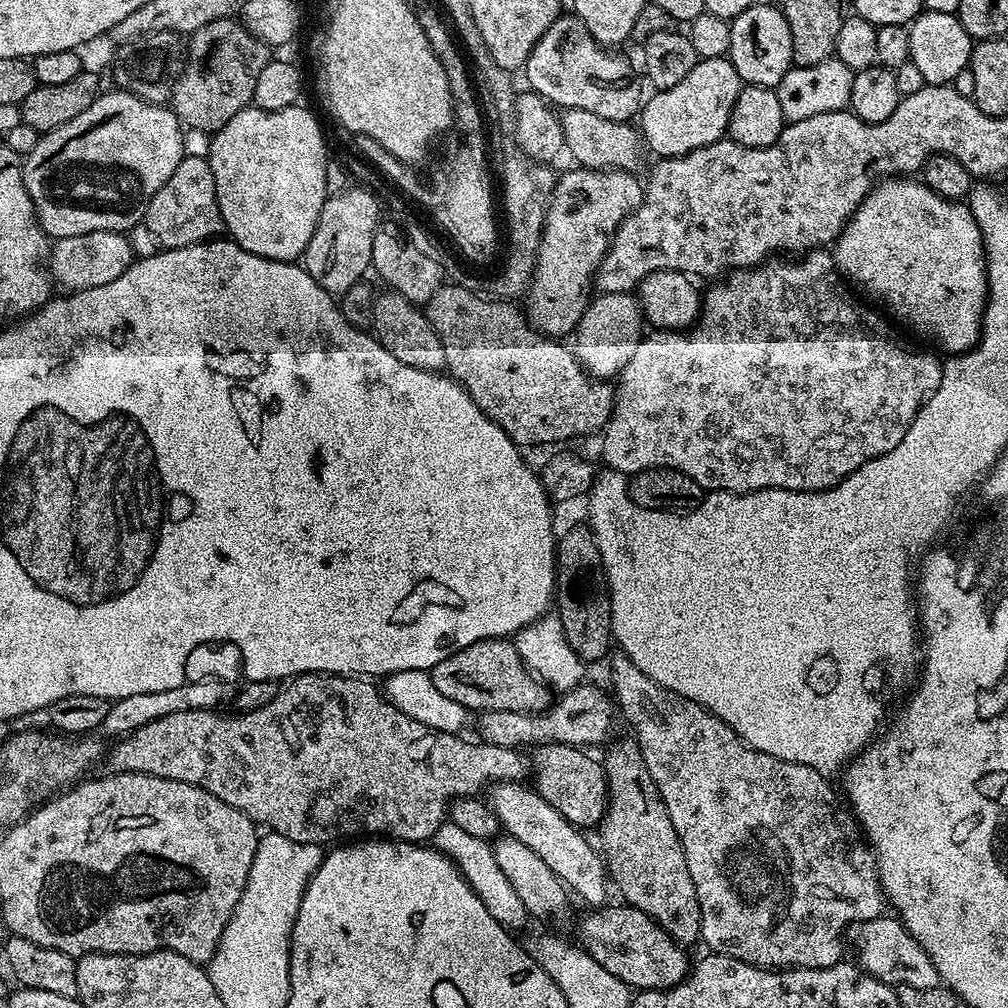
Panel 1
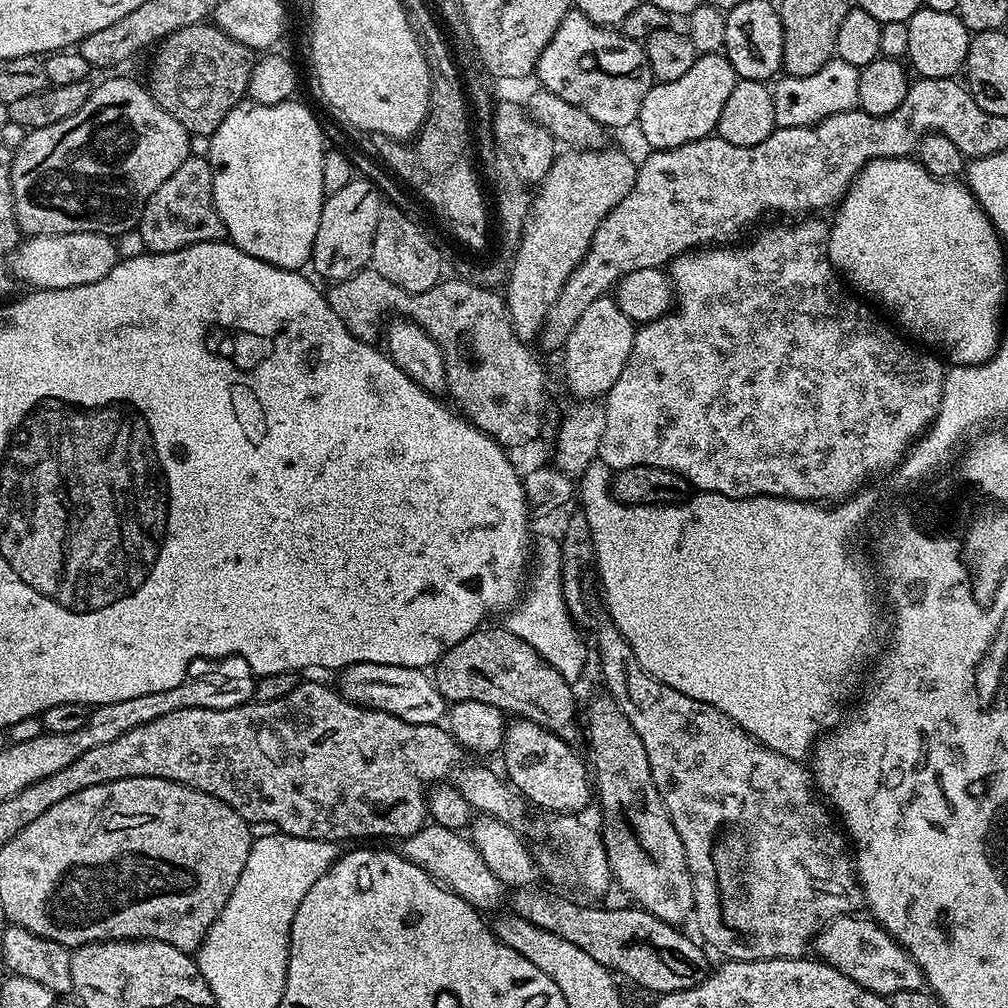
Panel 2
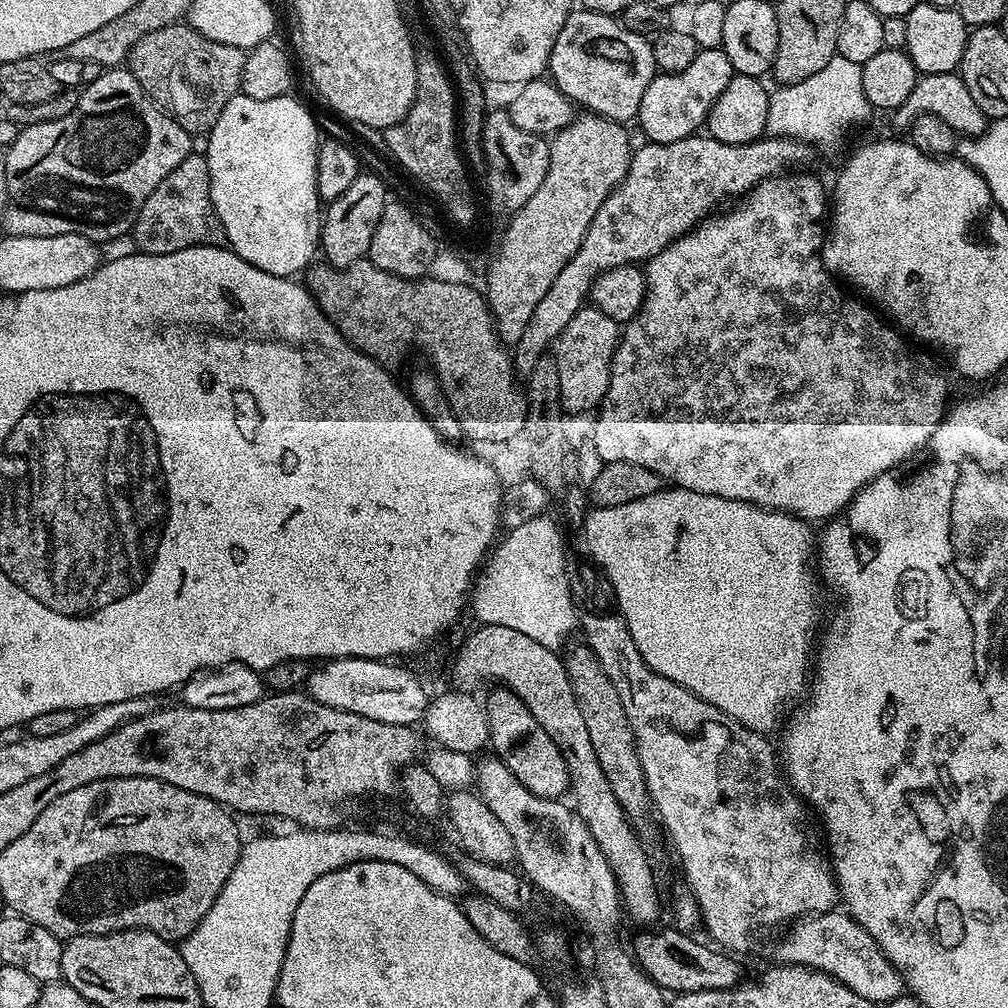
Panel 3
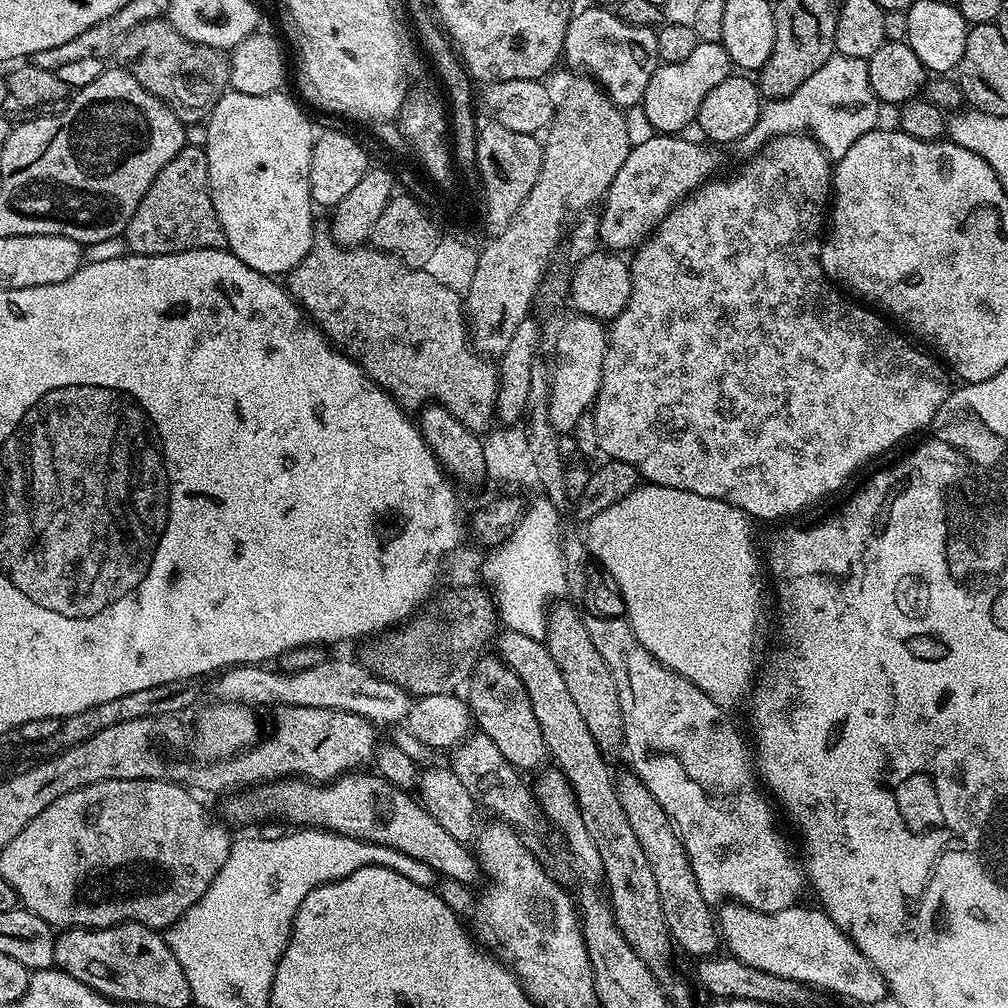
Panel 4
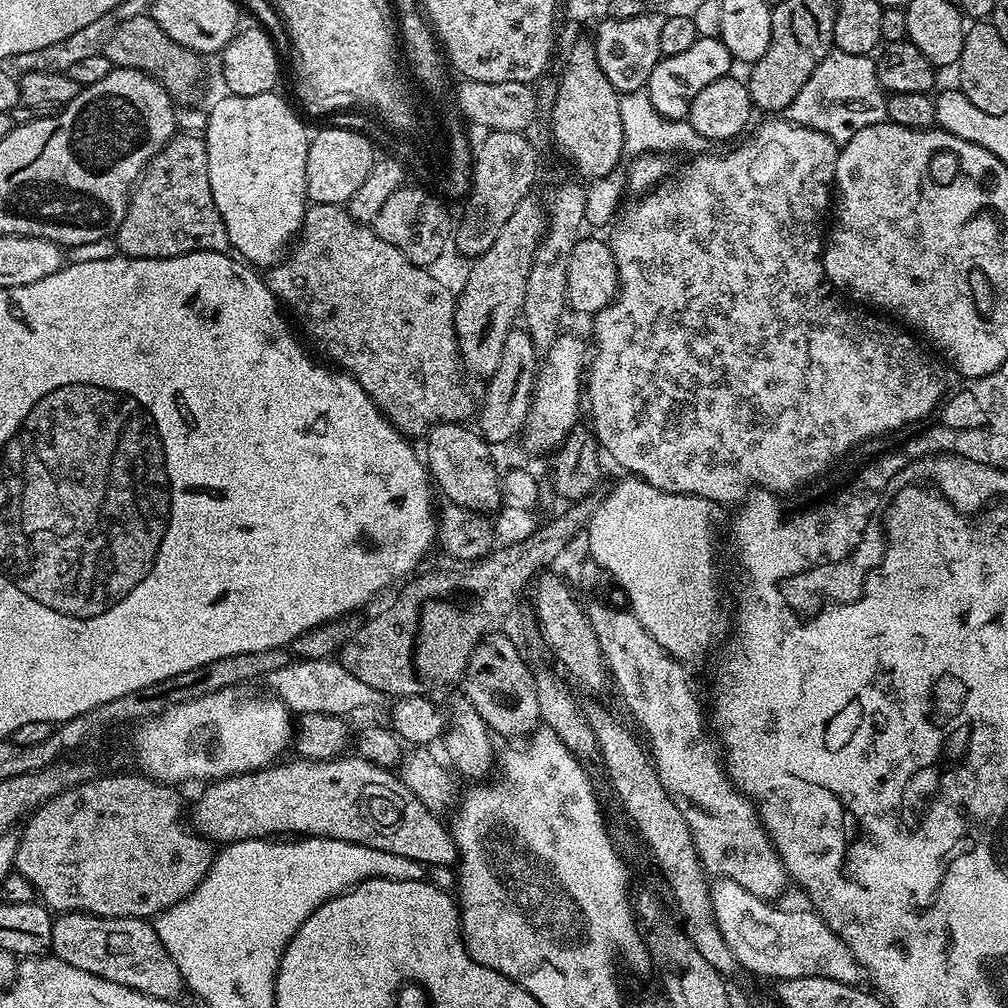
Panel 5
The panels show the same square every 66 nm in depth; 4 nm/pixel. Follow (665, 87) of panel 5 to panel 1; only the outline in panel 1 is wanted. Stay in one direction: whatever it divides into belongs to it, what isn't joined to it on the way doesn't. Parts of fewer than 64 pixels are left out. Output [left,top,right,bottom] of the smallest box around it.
[638,56,741,158]

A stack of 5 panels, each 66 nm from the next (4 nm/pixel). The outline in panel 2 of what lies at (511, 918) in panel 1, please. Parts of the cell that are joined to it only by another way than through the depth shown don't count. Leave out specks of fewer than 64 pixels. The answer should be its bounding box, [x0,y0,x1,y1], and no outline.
[398,822,506,914]

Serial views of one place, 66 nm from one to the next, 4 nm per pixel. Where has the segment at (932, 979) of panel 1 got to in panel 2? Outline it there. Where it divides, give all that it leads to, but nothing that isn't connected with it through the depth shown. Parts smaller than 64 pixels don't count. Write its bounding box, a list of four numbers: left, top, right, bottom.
[814,914,926,998]

